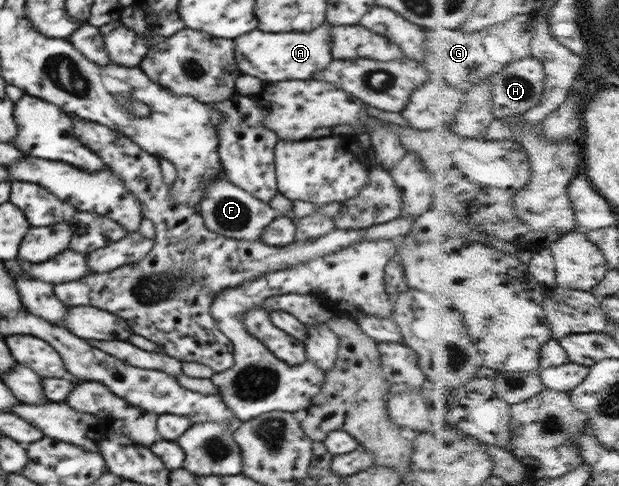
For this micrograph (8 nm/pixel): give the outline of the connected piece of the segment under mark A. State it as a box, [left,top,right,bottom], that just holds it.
[233,23,333,83]

